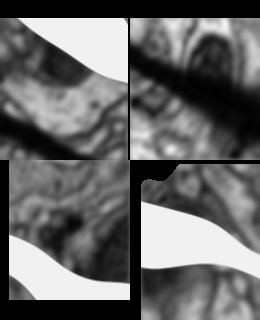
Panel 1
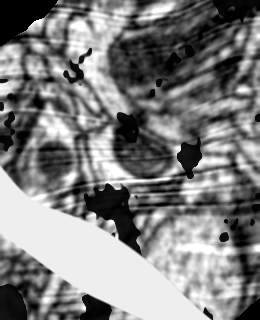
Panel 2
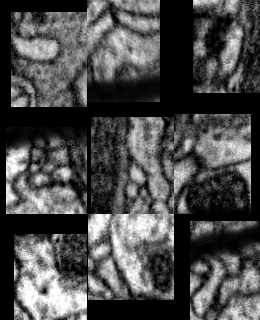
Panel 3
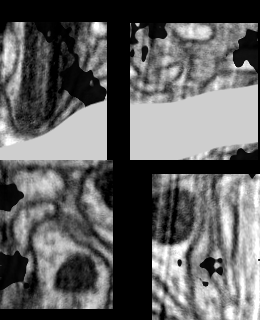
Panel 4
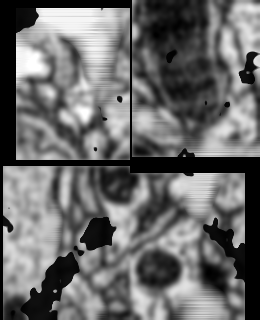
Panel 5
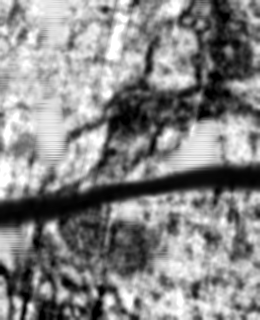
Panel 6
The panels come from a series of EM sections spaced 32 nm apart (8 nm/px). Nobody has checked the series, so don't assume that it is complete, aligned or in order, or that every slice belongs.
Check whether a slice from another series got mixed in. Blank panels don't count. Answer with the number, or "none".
6

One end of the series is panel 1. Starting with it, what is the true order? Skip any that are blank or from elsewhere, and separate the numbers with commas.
1, 2, 3, 4, 5

